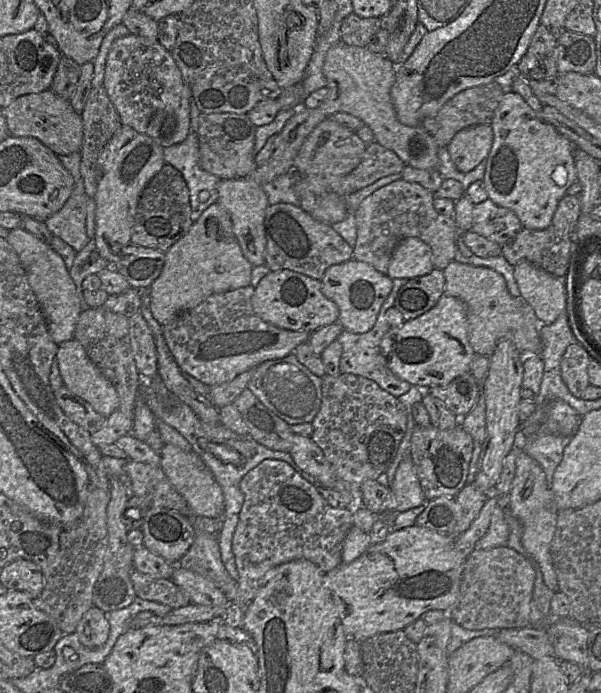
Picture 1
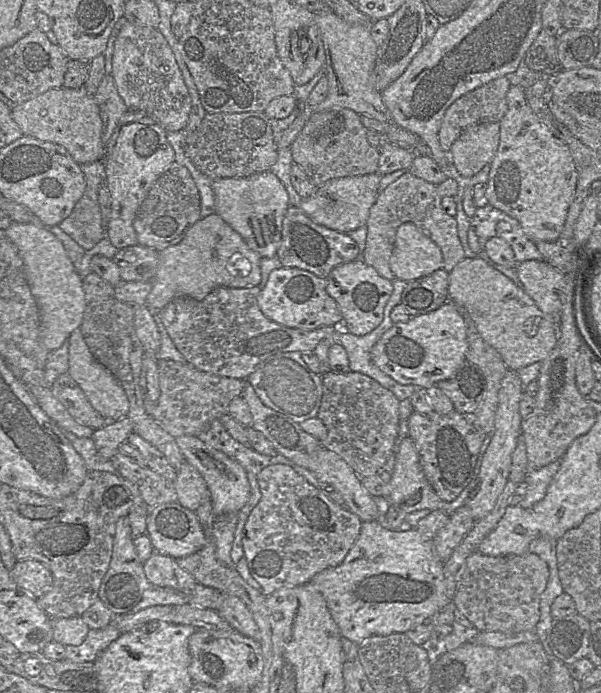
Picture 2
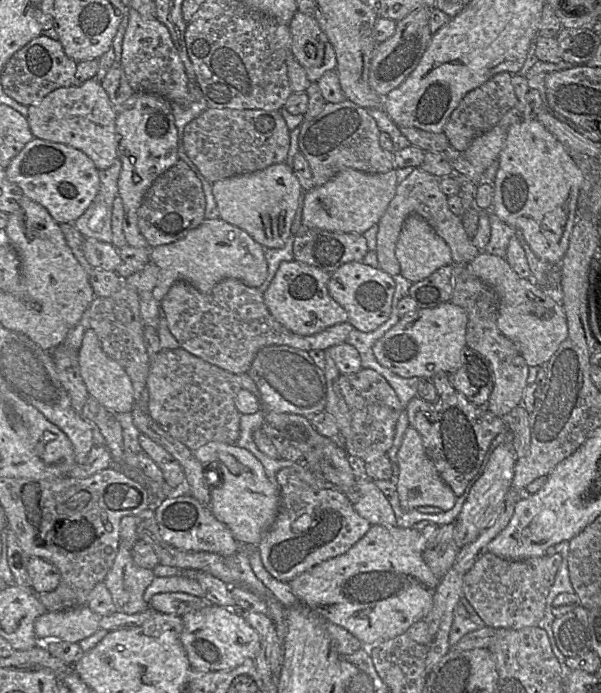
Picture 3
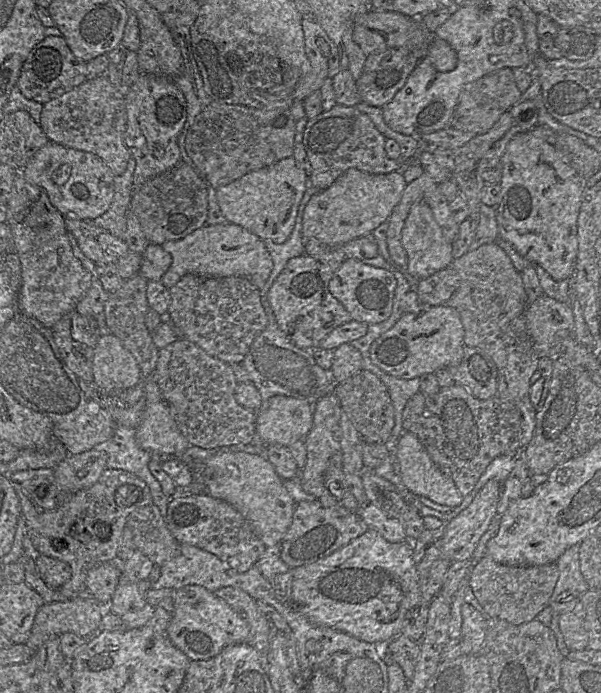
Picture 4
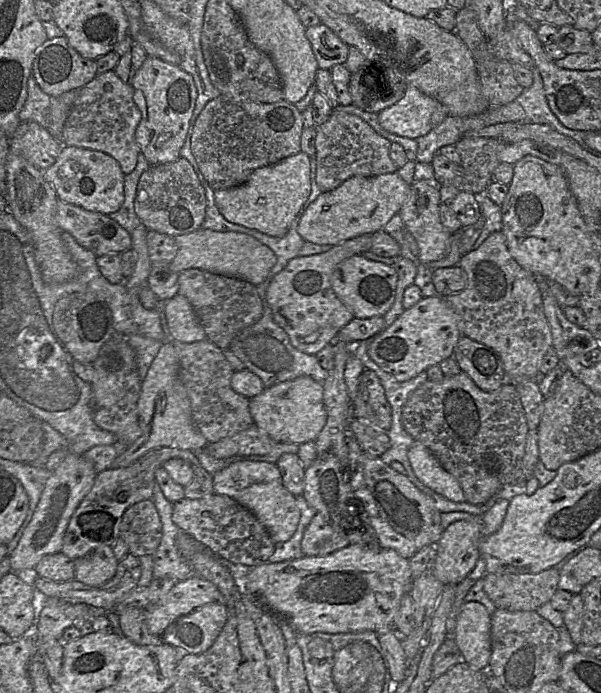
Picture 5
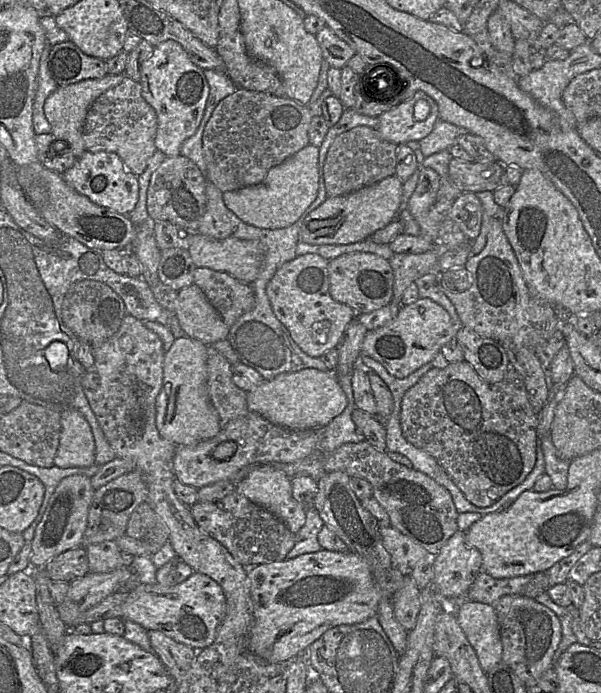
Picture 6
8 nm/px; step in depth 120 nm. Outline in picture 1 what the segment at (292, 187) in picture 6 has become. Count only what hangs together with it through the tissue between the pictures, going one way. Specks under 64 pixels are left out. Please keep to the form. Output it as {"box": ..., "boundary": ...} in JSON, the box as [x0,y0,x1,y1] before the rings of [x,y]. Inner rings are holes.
{"box":[217,178,270,266],"boundary":[[[249,178],[221,179],[218,183],[217,202],[229,213],[233,232],[245,258],[252,266],[263,265],[266,248],[264,217],[265,210],[270,204],[262,186]]]}

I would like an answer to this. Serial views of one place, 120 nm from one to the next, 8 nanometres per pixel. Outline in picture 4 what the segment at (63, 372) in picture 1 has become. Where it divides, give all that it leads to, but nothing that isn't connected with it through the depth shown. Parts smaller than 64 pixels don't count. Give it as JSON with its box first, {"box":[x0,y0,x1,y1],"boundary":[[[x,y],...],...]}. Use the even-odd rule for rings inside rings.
{"box":[92,333,141,397],"boundary":[[[108,333],[100,337],[92,362],[93,383],[109,397],[118,397],[141,380],[141,372],[133,355],[119,338]]]}

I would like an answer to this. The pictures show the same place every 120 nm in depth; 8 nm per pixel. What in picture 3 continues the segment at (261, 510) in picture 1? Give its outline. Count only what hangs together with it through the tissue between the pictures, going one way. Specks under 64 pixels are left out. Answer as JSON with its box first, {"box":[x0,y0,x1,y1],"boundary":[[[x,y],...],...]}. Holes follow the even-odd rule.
{"box":[257,468,371,583],"boundary":[[[282,468],[276,474],[279,485],[279,508],[272,526],[263,535],[257,549],[265,569],[278,581],[289,583],[313,566],[348,551],[369,530],[371,524],[353,508],[339,489],[314,489],[300,479],[294,469]]]}

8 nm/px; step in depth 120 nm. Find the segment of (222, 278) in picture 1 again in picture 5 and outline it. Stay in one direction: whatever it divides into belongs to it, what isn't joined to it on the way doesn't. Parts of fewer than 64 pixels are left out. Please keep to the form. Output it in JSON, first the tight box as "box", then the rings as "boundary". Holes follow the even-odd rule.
{"box":[169,228,276,285],"boundary":[[[200,228],[189,234],[176,236],[178,248],[169,268],[176,273],[197,268],[214,274],[245,280],[253,285],[261,284],[276,263],[275,253],[256,238],[239,232],[217,232]]]}

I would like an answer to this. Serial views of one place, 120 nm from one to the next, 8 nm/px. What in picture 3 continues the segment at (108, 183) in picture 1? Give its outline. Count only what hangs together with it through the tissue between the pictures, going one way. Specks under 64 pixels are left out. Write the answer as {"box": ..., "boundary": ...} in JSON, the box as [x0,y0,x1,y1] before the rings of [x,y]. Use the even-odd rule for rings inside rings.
{"box":[116,92,178,247],"boundary":[[[134,92],[118,110],[116,116],[118,159],[121,171],[118,178],[118,196],[124,210],[123,232],[127,245],[149,247],[137,225],[137,211],[155,179],[178,160],[177,127],[169,101],[149,93]]]}

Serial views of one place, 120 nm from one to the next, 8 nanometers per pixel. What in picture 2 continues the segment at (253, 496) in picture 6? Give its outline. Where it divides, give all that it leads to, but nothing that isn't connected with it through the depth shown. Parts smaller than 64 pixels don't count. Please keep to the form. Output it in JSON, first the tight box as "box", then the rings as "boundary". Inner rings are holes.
{"box":[175,435,251,518],"boundary":[[[183,435],[175,438],[185,460],[194,466],[206,481],[215,518],[227,514],[237,514],[251,496],[251,487],[245,468],[224,452],[204,443],[199,437]]]}

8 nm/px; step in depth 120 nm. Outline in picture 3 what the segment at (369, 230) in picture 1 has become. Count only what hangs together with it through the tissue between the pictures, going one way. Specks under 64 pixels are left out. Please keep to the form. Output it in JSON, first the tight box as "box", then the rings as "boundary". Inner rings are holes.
{"box":[376,168,479,276],"boundary":[[[415,168],[402,182],[397,185],[396,193],[390,201],[383,216],[380,218],[377,232],[376,255],[378,268],[391,276],[400,274],[400,265],[396,257],[396,245],[405,219],[411,214],[419,214],[432,226],[437,235],[449,246],[453,264],[469,264],[479,250],[473,245],[462,225],[461,217],[453,214],[448,208],[447,196],[441,191],[440,178]]]}

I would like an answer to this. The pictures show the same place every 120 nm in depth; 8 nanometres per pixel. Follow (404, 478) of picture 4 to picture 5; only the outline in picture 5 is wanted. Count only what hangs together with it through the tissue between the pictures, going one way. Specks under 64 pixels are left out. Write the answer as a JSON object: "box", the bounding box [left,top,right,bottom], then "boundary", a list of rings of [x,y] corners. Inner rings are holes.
{"box":[407,441,465,501],"boundary":[[[414,441],[407,455],[415,475],[425,486],[448,500],[465,501],[456,478],[442,467],[439,460],[423,443]]]}

